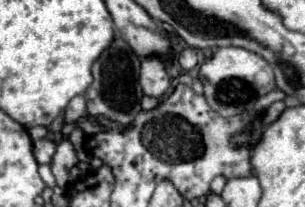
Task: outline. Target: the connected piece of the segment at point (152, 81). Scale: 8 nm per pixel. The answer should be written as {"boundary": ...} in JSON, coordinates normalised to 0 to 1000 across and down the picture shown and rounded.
{"boundary":[[[466,285],[459,411],[472,459],[531,469],[557,430],[557,372],[531,285]]]}

